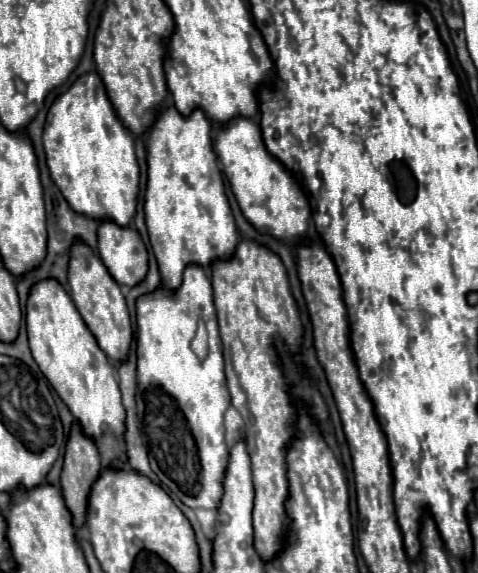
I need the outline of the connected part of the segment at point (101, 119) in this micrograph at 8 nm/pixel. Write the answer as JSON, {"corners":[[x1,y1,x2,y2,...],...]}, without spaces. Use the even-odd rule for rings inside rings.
{"corners":[[99,74,81,76,53,102,47,114,43,146,51,178,75,212,99,222,115,220,121,228,131,224,137,212,139,164,133,136,117,118]]}

